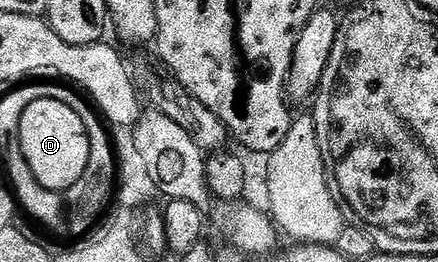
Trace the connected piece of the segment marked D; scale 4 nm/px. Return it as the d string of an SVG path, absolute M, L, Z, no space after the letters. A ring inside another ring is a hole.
M43 97L25 104L24 114L20 120L20 150L24 152L26 163L34 175L34 179L44 189L52 189L63 194L78 179L82 179L82 171L86 171L86 163L90 163L90 139L86 135L86 123L78 119L66 103L58 99Z

